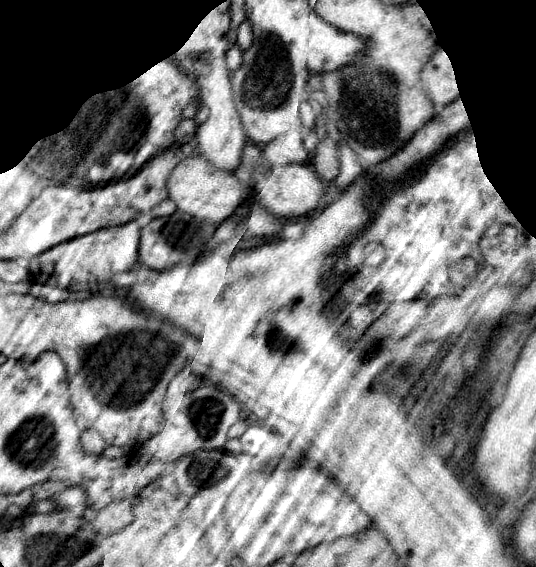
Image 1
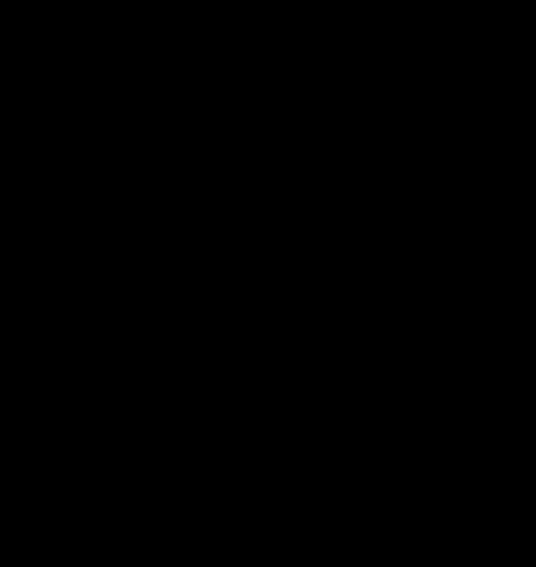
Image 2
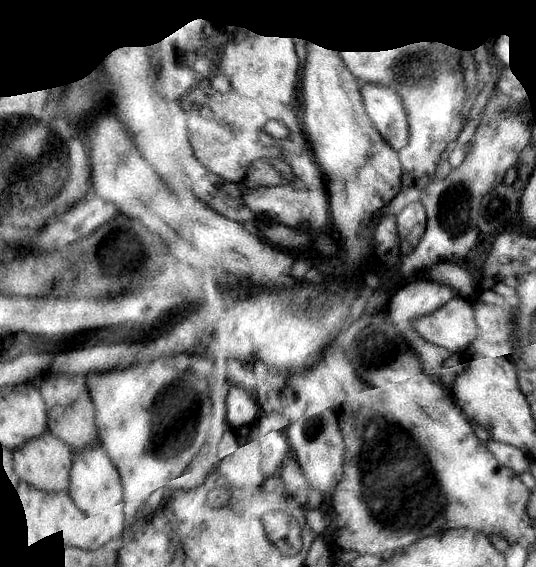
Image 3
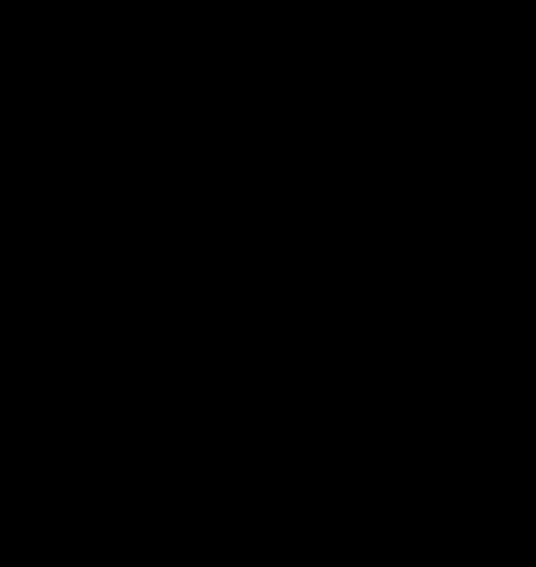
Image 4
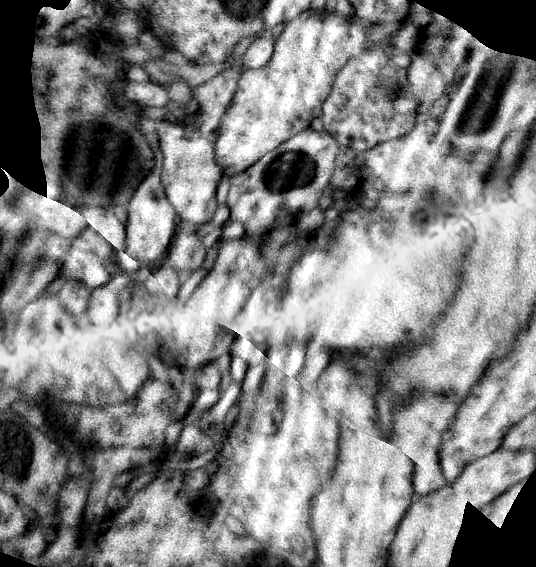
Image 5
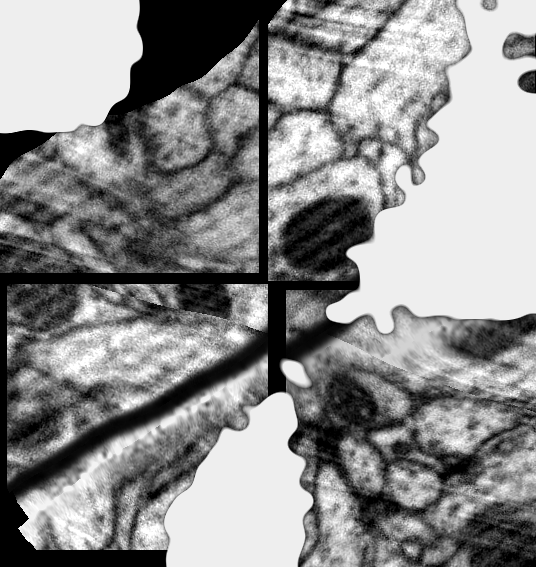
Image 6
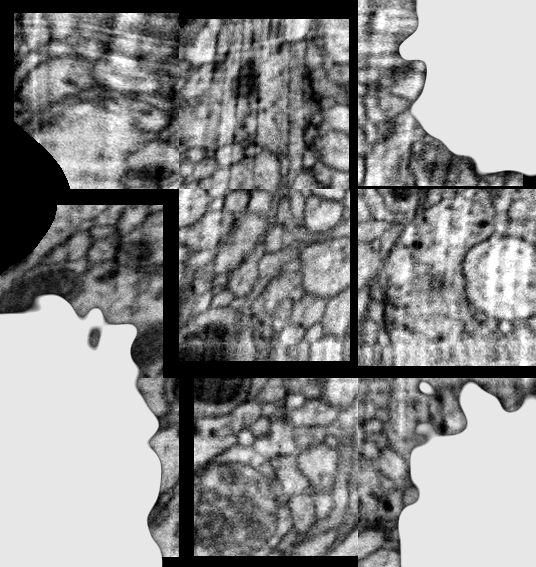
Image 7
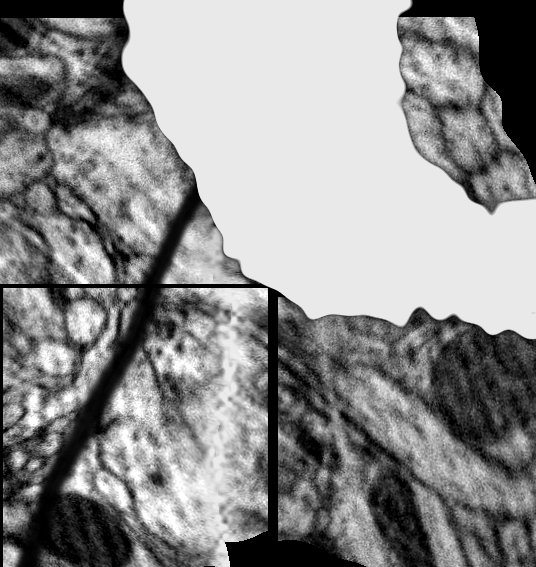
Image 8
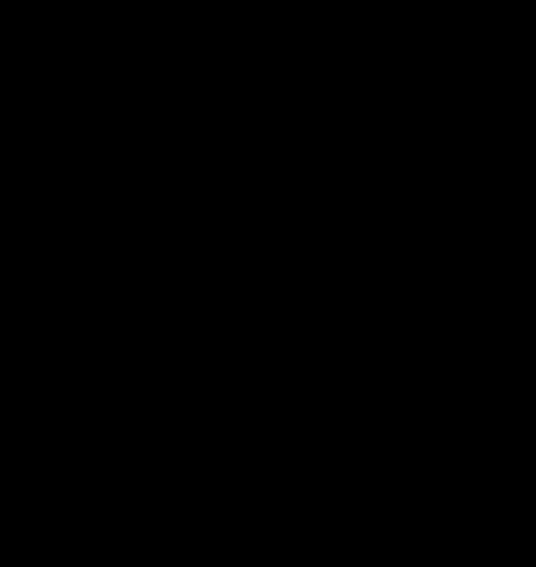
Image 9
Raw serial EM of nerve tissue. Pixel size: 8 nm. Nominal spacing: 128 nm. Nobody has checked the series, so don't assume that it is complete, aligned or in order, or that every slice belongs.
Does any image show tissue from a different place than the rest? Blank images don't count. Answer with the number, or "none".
7

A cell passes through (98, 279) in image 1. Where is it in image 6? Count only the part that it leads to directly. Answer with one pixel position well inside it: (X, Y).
(457, 428)

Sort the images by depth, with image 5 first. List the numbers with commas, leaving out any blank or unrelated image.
5, 8, 6, 3, 1

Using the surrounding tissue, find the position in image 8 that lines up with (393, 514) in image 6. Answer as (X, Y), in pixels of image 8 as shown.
(92, 361)

